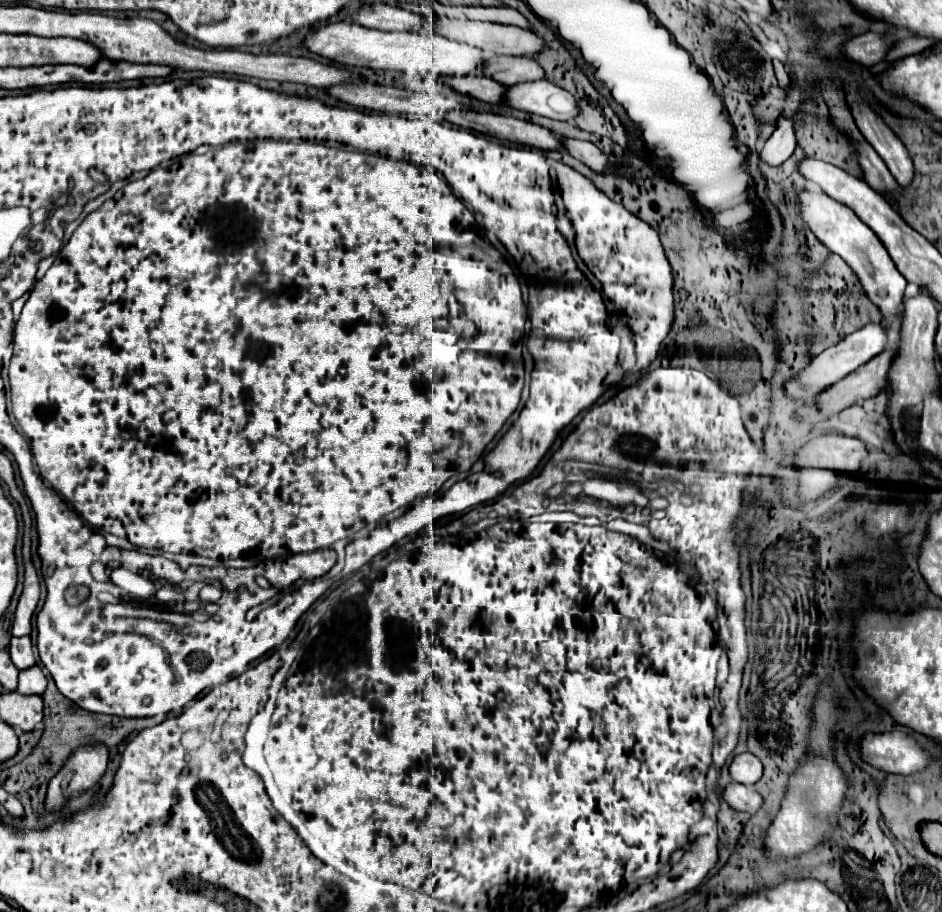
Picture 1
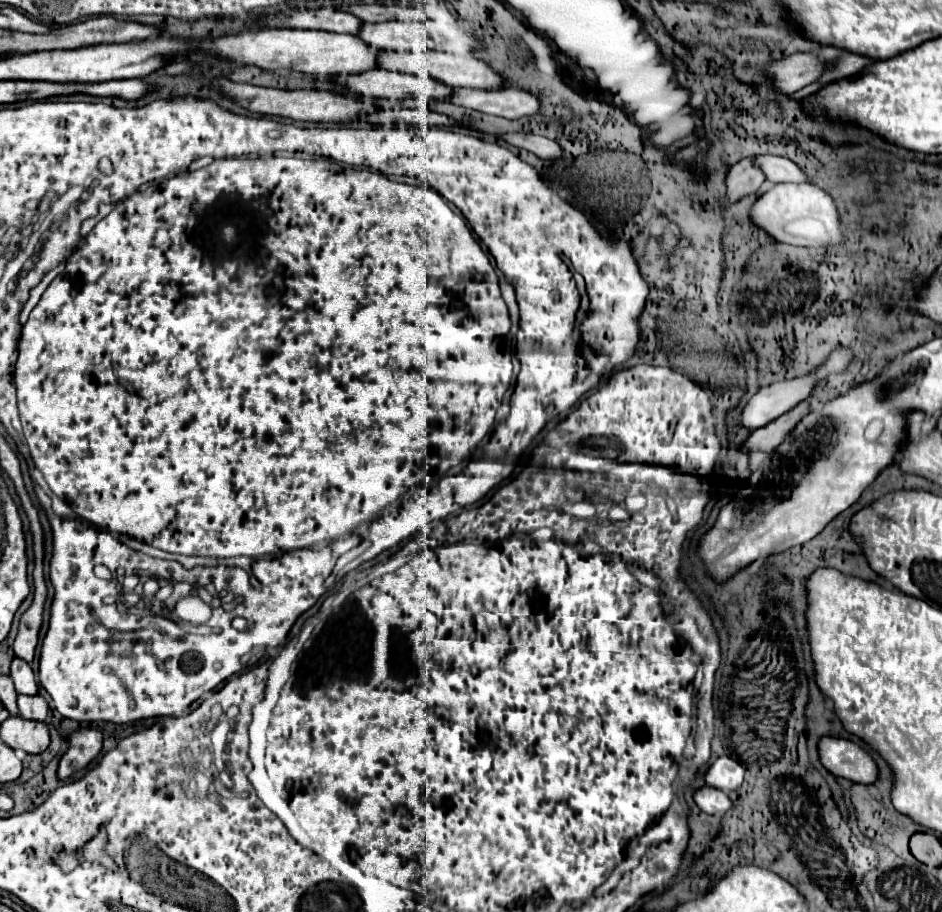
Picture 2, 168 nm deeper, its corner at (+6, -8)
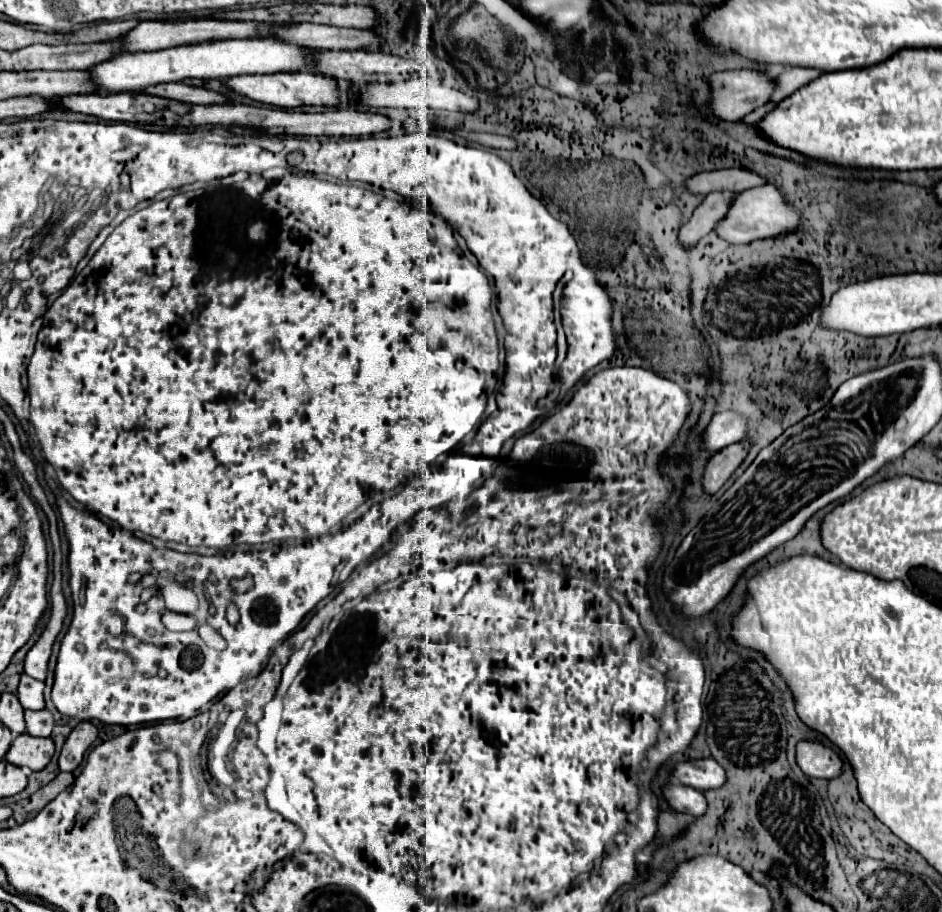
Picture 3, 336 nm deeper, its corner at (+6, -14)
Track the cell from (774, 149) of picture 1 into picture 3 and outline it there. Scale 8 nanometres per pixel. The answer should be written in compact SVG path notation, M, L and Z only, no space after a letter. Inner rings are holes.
M712 192L710 196L706 196L706 200L694 210L692 218L680 228L678 232L680 244L688 250L694 248L698 240L704 238L708 232L712 232L718 220L722 220L722 216L726 214L726 206L734 196L736 194L720 194L720 192Z

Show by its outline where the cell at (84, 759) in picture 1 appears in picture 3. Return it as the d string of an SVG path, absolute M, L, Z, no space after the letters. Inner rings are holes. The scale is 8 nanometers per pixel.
M88 720L80 722L64 742L64 748L58 758L60 770L64 770L64 772L76 770L82 764L84 754L90 748L90 744L96 740L96 736L98 736L98 730L92 722L88 722Z

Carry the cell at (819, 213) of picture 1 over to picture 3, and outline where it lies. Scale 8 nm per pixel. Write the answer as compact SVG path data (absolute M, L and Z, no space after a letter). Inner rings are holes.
M762 184L762 186L736 194L730 202L728 214L718 222L714 232L730 244L748 244L758 238L780 236L782 232L788 234L796 226L798 226L798 212L794 212L794 208L790 208L790 204L786 204L786 200L782 200L782 194L778 192L778 188L774 188L770 184Z

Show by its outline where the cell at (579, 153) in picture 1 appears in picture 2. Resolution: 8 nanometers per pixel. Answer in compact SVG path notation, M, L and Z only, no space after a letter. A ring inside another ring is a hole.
M504 134L502 136L508 144L512 146L518 146L518 148L524 148L528 152L534 152L538 158L542 160L550 160L550 162L556 162L564 156L562 148L558 146L558 142L554 140L548 140L544 136L536 136L536 134Z

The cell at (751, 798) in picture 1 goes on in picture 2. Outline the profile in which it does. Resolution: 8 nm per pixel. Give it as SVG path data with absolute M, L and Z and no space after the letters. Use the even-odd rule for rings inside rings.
M712 786L700 788L694 794L694 800L702 812L712 814L712 816L724 816L728 810L734 808L734 802L728 798L728 794Z

